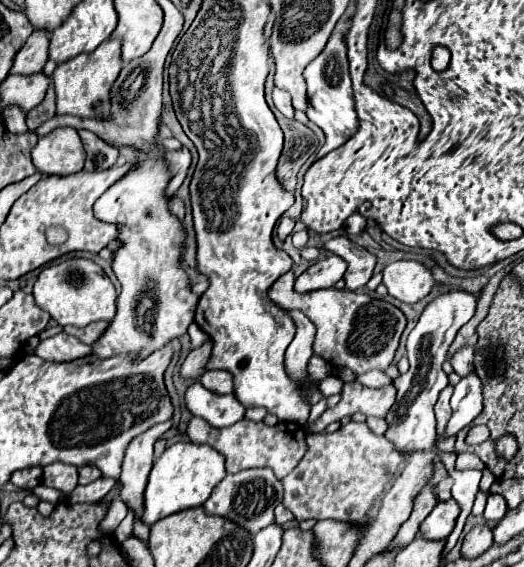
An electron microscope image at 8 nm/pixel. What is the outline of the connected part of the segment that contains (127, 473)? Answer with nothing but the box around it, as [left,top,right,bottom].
[120,421,172,515]

